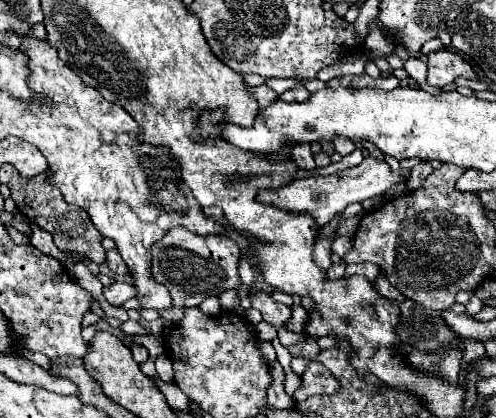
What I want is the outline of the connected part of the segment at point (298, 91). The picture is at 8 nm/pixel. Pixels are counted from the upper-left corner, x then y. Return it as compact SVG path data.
M298 86L298 88L292 88L284 94L280 94L280 100L284 100L284 102L304 102L308 98L310 98L310 92L304 86Z

